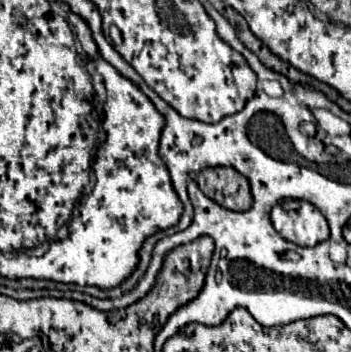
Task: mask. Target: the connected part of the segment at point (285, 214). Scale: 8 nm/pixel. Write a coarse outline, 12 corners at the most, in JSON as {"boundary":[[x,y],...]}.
{"boundary":[[284,199],[270,211],[274,229],[302,247],[330,237],[308,201]]}

